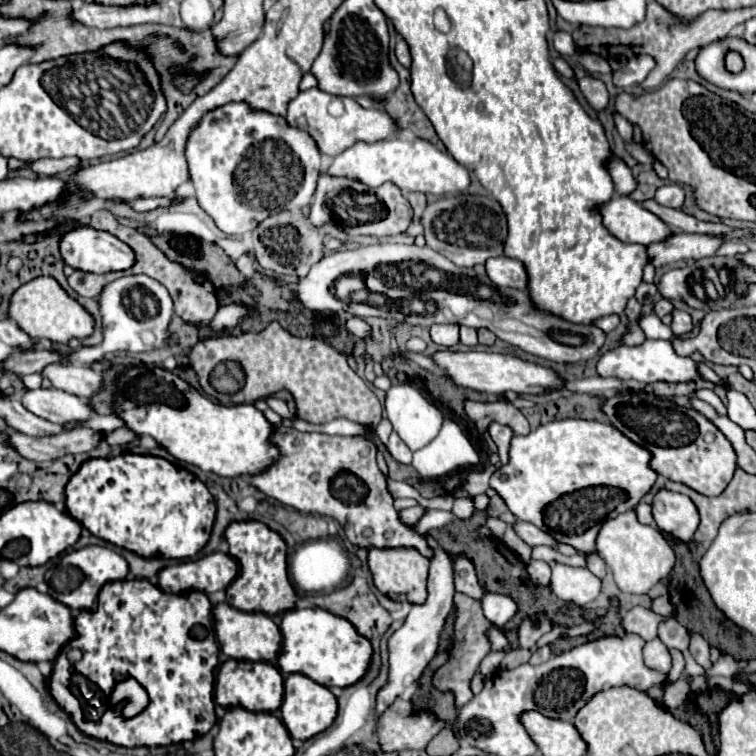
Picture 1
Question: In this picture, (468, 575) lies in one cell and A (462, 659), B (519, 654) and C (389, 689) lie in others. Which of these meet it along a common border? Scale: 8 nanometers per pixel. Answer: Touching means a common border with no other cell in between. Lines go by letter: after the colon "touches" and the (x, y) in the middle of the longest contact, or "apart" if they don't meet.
A: touches (467, 595)
B: apart
C: touches (453, 574)

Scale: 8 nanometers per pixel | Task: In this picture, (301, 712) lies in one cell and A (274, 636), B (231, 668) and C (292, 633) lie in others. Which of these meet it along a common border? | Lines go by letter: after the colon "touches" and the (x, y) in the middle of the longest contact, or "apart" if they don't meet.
A: apart
B: touches (283, 695)
C: touches (310, 678)

